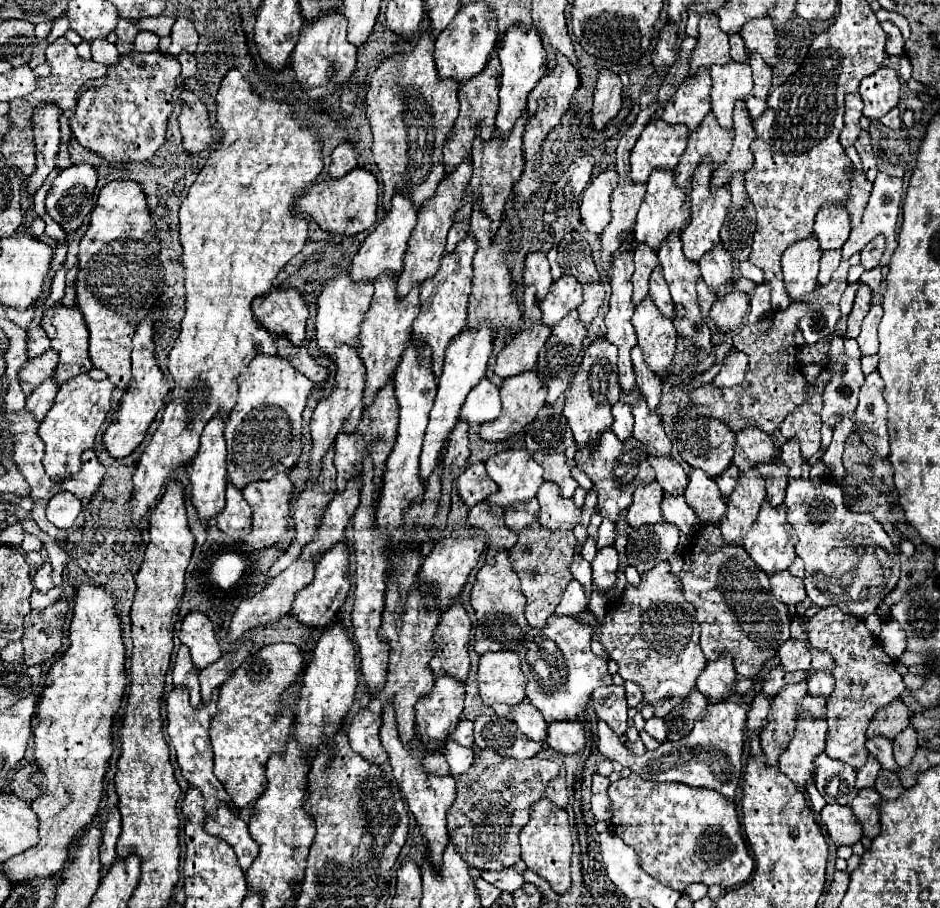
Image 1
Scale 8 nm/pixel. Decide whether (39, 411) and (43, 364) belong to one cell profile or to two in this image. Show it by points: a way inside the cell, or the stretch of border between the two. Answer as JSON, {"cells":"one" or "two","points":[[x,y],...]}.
{"cells":"two","points":[[27,396],[31,395],[34,392],[34,389],[38,387],[38,385],[41,385],[46,379],[48,379],[48,377],[53,376]]}

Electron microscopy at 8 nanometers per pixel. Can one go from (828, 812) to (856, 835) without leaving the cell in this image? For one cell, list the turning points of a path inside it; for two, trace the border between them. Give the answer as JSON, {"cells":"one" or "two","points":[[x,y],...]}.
{"cells":"one","points":[[845,830]]}

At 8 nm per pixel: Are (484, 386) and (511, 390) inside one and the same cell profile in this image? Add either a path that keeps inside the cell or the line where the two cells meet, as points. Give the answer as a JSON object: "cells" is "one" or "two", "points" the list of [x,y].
{"cells":"two","points":[[479,428],[479,426],[482,426],[483,424],[498,420],[498,417],[501,415],[502,400],[500,397],[500,389]]}

